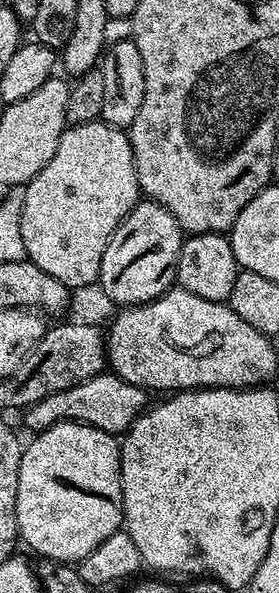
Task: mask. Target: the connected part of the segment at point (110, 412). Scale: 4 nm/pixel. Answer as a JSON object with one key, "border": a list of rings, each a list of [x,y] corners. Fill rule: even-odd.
{"border":[[[105,370],[99,376],[86,378],[86,382],[82,382],[78,386],[70,386],[70,390],[58,390],[58,394],[50,394],[46,398],[34,402],[30,407],[23,409],[22,416],[24,416],[25,426],[32,434],[45,432],[50,425],[65,420],[72,420],[75,424],[89,424],[98,430],[106,430],[113,434],[123,434],[140,417],[141,412],[149,407],[150,399],[148,400],[148,396],[149,393],[145,389],[134,386],[130,382],[118,378],[111,371]]]}

